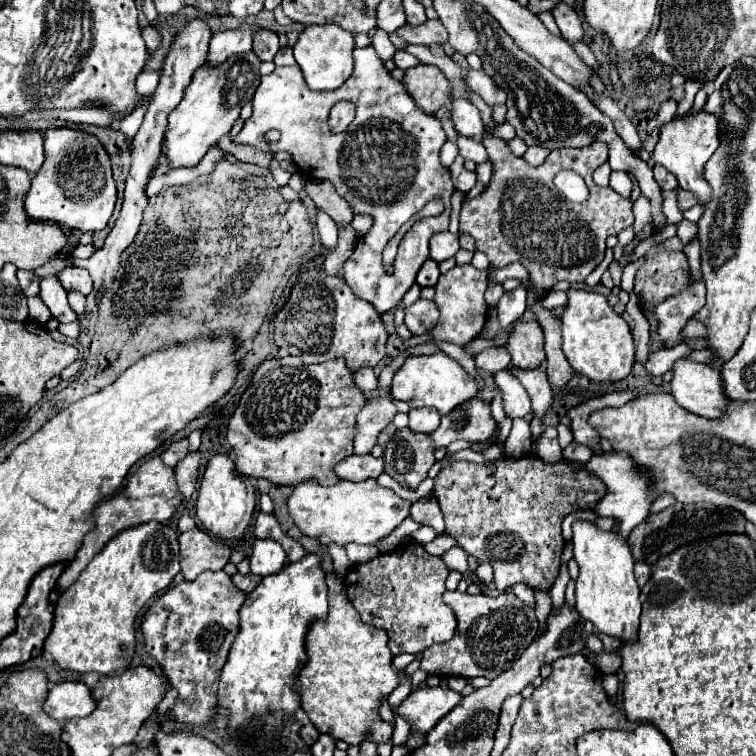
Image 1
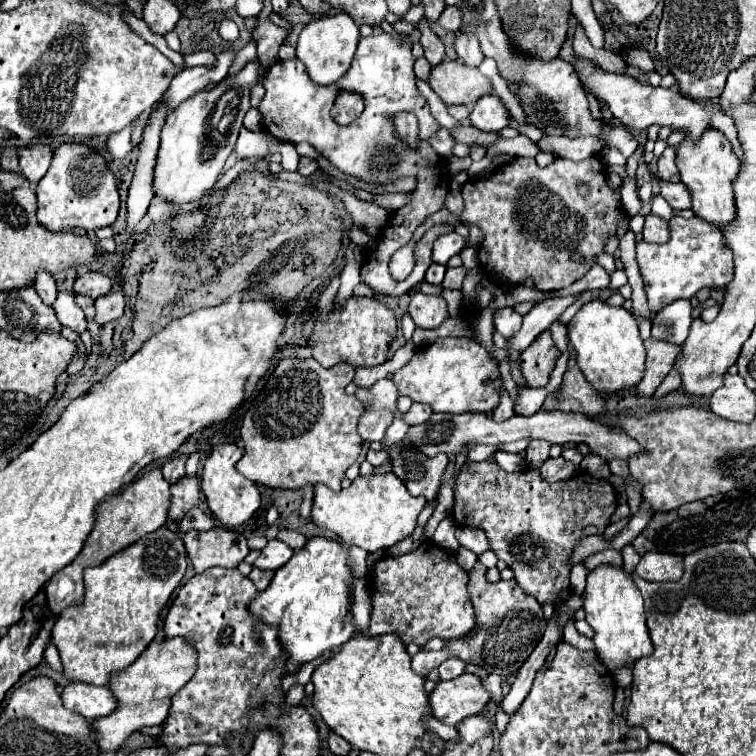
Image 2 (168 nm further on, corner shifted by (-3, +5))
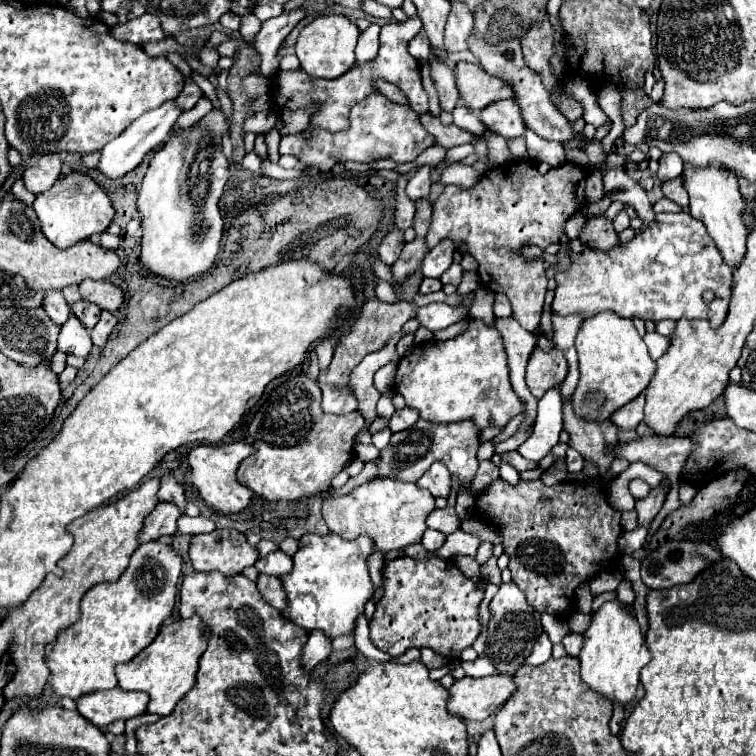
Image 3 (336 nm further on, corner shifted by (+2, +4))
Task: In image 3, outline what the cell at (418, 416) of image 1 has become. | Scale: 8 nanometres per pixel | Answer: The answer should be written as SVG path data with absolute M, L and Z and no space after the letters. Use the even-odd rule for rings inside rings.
M405 406L403 410L395 410L391 420L389 420L389 430L391 432L401 432L401 430L407 430L411 428L419 418L419 412L411 406Z

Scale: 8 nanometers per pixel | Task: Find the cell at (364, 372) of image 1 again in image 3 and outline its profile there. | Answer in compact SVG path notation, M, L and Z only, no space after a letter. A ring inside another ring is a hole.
M395 340L387 342L385 348L381 348L379 352L367 354L351 372L349 376L349 388L355 394L357 402L359 402L359 410L365 416L365 420L373 422L373 418L377 416L375 412L375 404L379 400L379 390L373 384L373 376L375 372L385 366L391 360L399 360L399 354L395 352Z

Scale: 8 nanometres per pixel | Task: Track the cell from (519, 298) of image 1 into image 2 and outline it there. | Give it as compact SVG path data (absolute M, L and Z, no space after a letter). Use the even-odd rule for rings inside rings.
M502 307L494 311L494 327L506 339L510 339L520 329L520 323L522 315L518 315L512 307Z

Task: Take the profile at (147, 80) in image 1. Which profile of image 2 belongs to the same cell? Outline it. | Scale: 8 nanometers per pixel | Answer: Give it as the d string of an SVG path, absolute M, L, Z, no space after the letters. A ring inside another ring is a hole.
M194 51L190 55L184 55L186 65L194 67L194 65L206 65L212 67L212 63L216 63L216 55L212 51Z

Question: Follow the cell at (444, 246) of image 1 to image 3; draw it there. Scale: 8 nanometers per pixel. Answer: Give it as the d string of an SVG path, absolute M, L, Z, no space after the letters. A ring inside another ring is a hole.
M441 240L435 248L431 248L423 260L421 272L427 278L441 278L441 274L451 266L453 262L455 244L451 240Z

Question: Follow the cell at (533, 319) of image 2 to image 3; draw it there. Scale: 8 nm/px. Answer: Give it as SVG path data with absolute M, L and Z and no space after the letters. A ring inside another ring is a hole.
M689 212L657 214L655 224L625 246L613 248L611 252L585 248L583 254L571 254L571 258L571 268L555 276L557 288L551 312L557 316L581 312L589 318L611 310L623 318L641 320L679 320L681 316L707 318L713 328L727 316L733 268L725 264L711 236L707 240L707 228L691 218ZM705 290L713 290L717 296L710 304L701 298Z

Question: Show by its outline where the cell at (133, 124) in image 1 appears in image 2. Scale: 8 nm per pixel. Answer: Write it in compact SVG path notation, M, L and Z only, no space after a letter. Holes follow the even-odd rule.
M132 123L128 129L124 129L124 131L108 137L108 141L106 141L106 151L108 151L112 157L120 159L120 157L126 157L126 155L130 153L130 149L132 149L132 145L130 145L132 129L134 129L134 123Z

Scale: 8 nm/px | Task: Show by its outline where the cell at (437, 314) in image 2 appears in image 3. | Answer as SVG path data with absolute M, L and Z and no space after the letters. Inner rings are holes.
M429 304L429 306L417 308L415 316L421 326L425 326L431 332L437 332L437 330L447 328L449 324L459 322L463 316L467 316L467 310L463 306L453 308L447 304Z

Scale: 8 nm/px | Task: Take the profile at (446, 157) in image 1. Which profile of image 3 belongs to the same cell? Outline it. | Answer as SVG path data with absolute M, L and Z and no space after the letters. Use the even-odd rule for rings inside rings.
M377 92L367 96L367 100L355 104L351 108L349 120L351 120L351 126L345 134L333 136L323 130L309 128L305 134L281 136L279 154L293 154L299 160L303 160L307 168L329 172L337 160L369 162L379 158L391 158L397 164L413 162L425 148L435 144L435 138L423 128L417 114L409 106L395 104Z

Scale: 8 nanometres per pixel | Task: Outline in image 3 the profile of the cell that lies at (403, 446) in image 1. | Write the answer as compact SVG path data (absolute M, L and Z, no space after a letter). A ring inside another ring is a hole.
M439 460L433 462L431 468L417 480L417 486L429 490L433 496L447 498L451 492L451 478L449 478L447 466L441 464Z

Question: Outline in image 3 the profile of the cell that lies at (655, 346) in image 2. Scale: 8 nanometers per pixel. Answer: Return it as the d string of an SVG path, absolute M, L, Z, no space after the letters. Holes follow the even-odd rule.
M641 392L635 400L631 400L631 404L619 408L611 416L611 420L619 428L637 428L637 424L643 420L643 408L645 408L645 392Z

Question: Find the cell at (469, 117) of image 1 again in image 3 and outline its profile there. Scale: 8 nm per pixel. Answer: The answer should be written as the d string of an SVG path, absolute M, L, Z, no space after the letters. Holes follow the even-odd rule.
M497 100L487 108L479 110L481 122L495 134L503 138L523 136L525 124L519 116L519 106L513 100Z

